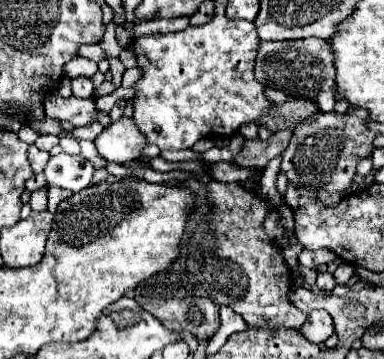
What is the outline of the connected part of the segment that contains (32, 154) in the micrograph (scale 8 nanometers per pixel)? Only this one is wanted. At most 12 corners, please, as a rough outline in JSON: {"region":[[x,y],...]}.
{"region":[[30,146],[28,160],[34,174],[40,174],[46,166],[46,152]]}

